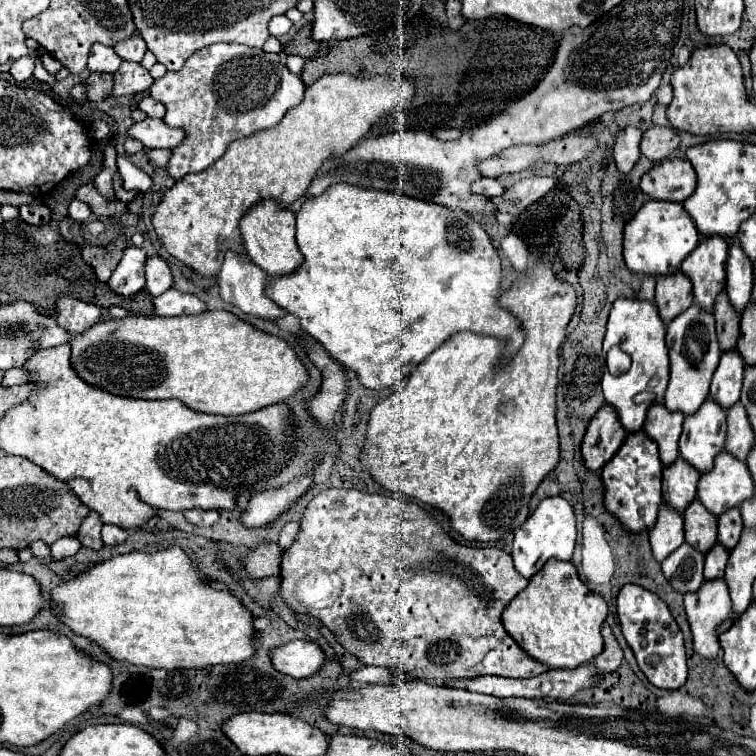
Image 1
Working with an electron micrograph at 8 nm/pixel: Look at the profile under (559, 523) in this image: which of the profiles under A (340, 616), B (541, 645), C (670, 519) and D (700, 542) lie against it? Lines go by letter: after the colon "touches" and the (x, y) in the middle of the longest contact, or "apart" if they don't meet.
A: touches (516, 569)
B: touches (545, 562)
C: apart
D: apart

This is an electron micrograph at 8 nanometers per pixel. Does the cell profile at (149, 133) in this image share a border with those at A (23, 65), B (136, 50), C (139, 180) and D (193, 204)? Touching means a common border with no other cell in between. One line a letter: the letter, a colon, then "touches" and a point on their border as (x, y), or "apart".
A: apart
B: apart
C: apart
D: apart

